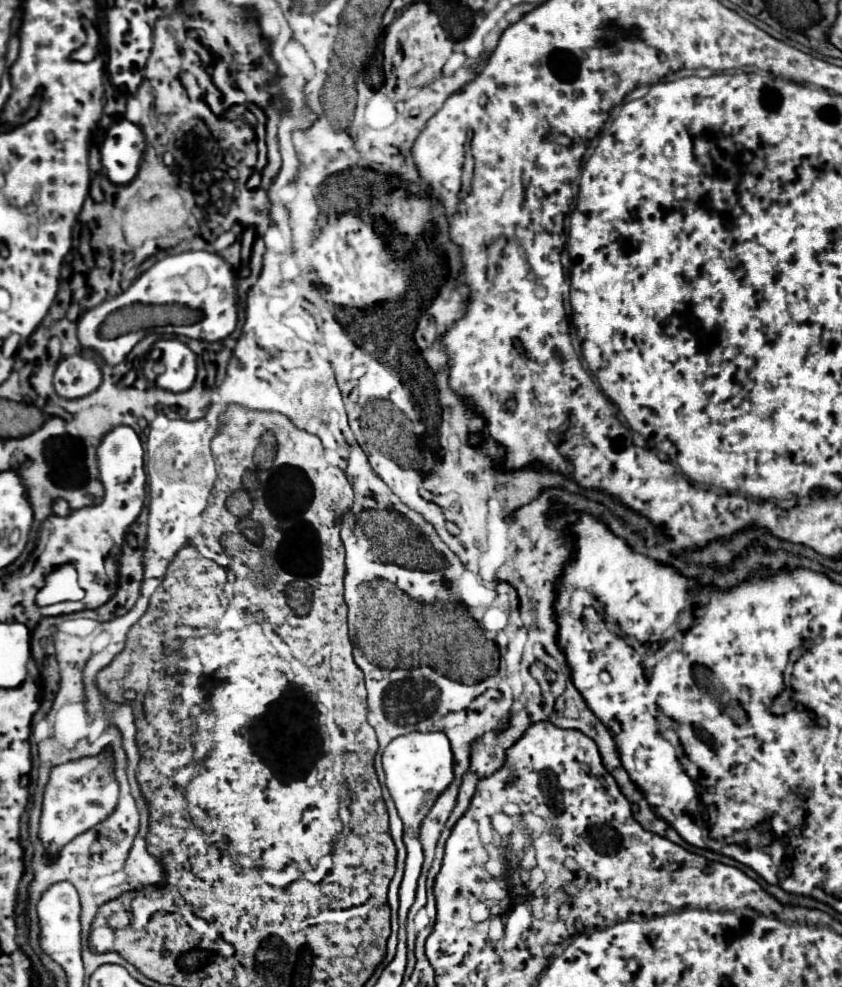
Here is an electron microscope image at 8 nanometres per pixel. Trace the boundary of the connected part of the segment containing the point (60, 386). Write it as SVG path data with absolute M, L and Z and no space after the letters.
M85 354L64 357L57 365L53 376L56 393L64 399L80 399L98 389L102 373L98 363Z

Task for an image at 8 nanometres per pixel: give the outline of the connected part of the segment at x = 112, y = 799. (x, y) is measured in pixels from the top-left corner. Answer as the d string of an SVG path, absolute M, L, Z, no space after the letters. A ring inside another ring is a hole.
M108 753L54 767L44 787L42 817L38 829L38 839L44 845L46 859L56 861L62 847L70 843L76 835L92 829L96 823L106 819L114 811L116 801L118 801L118 783L114 779L112 759Z

